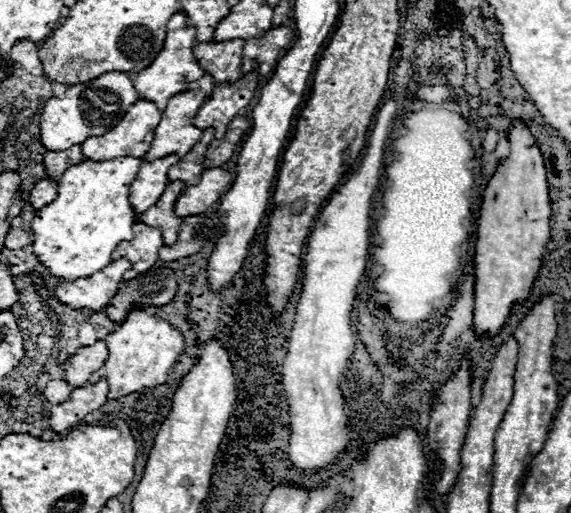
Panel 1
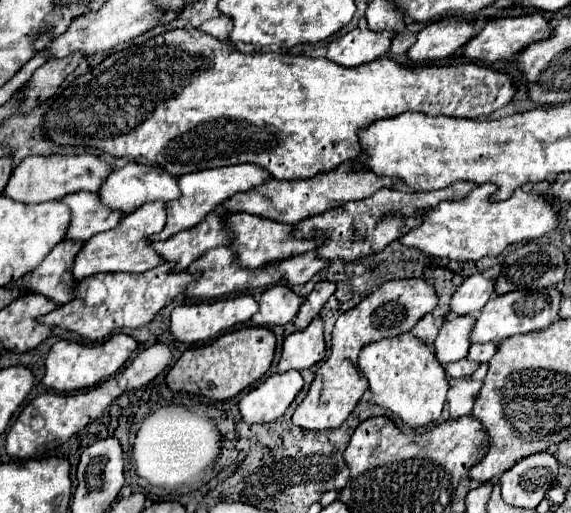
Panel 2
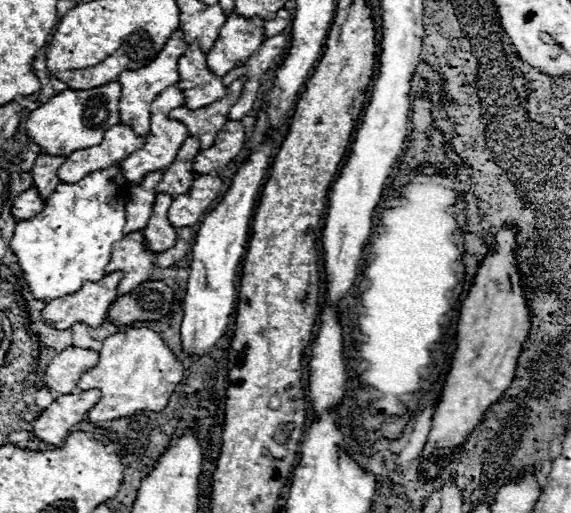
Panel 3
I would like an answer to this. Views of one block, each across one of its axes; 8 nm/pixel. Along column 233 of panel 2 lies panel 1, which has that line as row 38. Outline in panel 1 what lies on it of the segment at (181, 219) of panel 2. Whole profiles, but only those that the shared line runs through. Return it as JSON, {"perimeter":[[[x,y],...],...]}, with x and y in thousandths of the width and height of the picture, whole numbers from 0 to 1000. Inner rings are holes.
{"perimeter":[[[308,23],[308,31],[301,31],[301,39],[294,43],[294,78],[287,82],[287,101],[280,101],[280,109],[273,109],[273,117],[266,121],[266,133],[252,133],[252,140],[242,140],[231,152],[235,172],[245,179],[245,191],[273,199],[273,207],[280,214],[291,211],[294,195],[305,183],[322,179],[333,160],[343,160],[361,144],[357,133],[347,125],[347,117],[336,105],[336,94],[343,82],[343,55],[329,51],[326,43],[329,43],[329,35],[322,23]]]}

